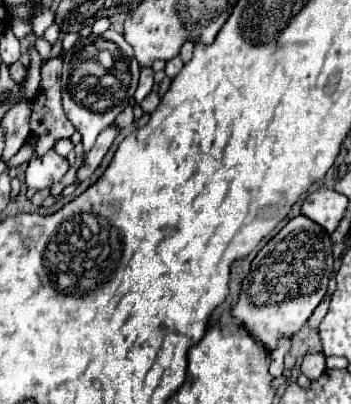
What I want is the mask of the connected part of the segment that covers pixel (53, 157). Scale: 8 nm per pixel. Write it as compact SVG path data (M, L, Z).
M51 149L43 157L35 157L29 161L29 167L25 171L25 183L29 189L49 189L59 183L67 171L69 161Z

